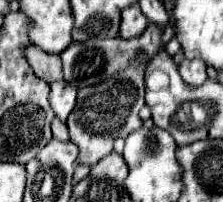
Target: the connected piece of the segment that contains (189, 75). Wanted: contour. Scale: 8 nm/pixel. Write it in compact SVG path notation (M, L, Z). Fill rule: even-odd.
M183 59L179 65L179 73L189 85L203 85L207 81L207 65L201 59Z

